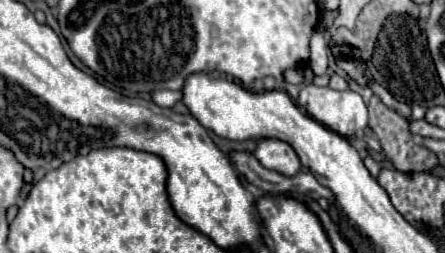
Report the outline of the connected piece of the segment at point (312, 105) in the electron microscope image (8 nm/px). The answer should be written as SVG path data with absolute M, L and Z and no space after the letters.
M305 85L297 103L299 107L307 105L307 113L315 121L343 137L353 137L367 127L367 107L355 91Z

